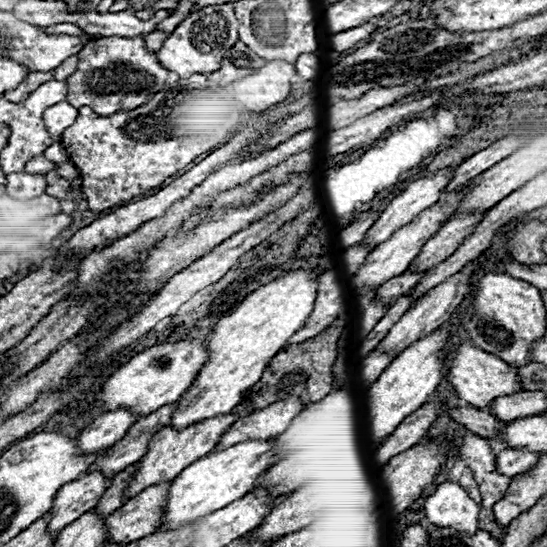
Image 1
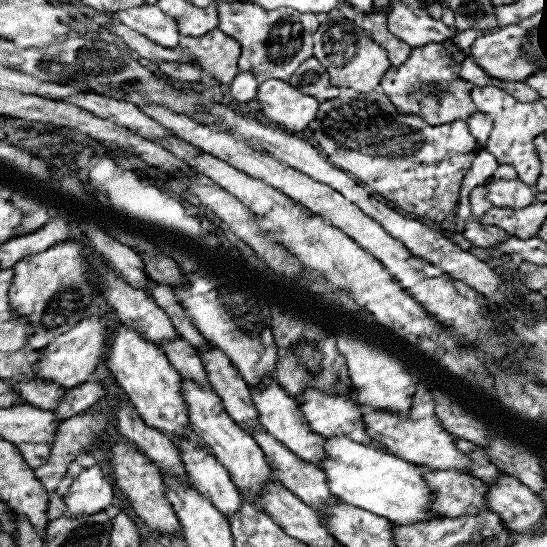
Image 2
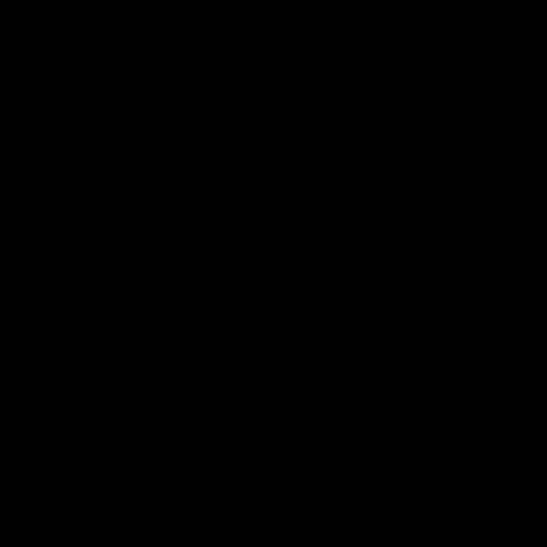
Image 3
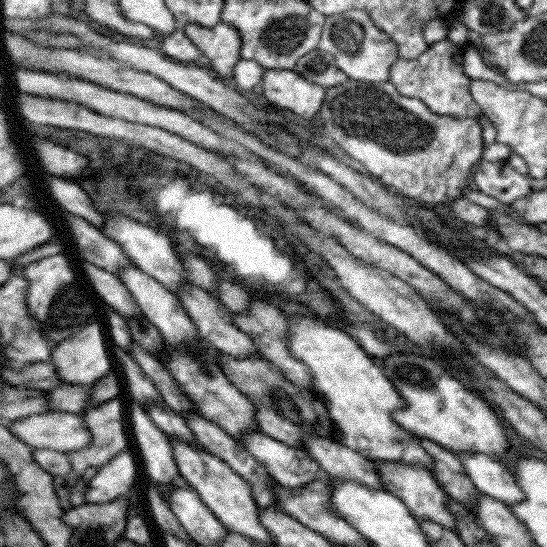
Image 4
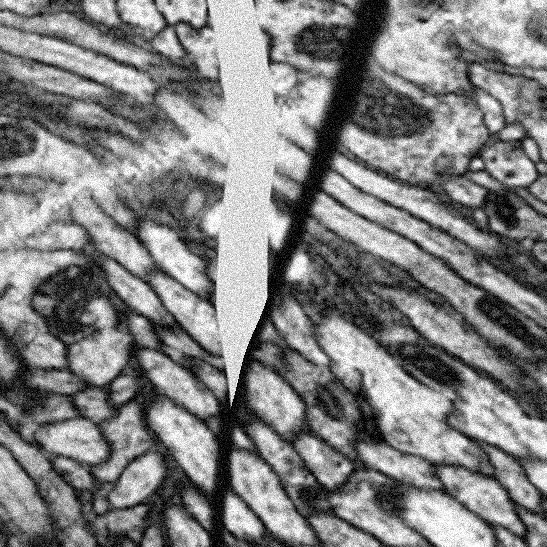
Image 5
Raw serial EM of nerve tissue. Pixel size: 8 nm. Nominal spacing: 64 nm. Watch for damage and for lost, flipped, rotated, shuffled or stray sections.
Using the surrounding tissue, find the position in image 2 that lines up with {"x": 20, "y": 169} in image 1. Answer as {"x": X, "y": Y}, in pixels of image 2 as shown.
{"x": 518, "y": 179}

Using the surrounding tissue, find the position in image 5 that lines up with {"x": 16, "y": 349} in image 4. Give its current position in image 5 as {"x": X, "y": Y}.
{"x": 24, "y": 354}

